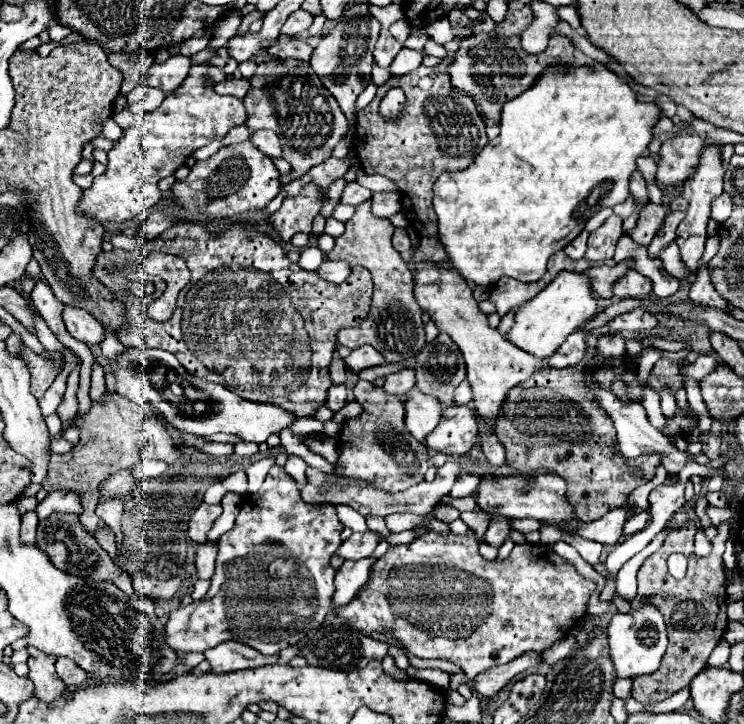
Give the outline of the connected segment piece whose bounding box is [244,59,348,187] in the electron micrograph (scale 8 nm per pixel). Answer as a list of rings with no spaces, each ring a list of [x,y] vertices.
[[[272,59],[268,63],[258,65],[254,77],[250,79],[252,87],[244,97],[244,105],[248,111],[248,129],[272,129],[278,133],[282,141],[282,157],[290,163],[292,171],[280,175],[280,185],[288,185],[290,181],[300,179],[312,167],[324,163],[338,141],[348,131],[348,119],[344,117],[336,99],[328,93],[322,81],[314,75],[310,63],[304,61],[278,61]]]

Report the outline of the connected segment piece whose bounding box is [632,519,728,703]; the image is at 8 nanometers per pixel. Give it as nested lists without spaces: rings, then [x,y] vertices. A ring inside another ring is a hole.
[[[686,519],[680,527],[676,527],[662,543],[662,547],[650,555],[644,565],[638,571],[638,595],[634,599],[634,607],[640,609],[640,605],[652,603],[656,609],[660,609],[666,629],[668,629],[668,651],[664,655],[662,667],[648,675],[634,679],[634,699],[640,703],[658,703],[666,697],[674,695],[682,681],[688,685],[700,669],[706,667],[708,657],[716,643],[722,639],[728,617],[726,617],[726,577],[724,577],[724,565],[722,565],[722,553],[724,543],[728,539],[728,525],[720,525],[720,533],[712,539],[712,551],[708,557],[696,557],[694,555],[694,535],[698,531],[698,523],[694,519]],[[670,553],[682,553],[688,557],[688,573],[684,579],[674,579],[668,573],[666,559]]]

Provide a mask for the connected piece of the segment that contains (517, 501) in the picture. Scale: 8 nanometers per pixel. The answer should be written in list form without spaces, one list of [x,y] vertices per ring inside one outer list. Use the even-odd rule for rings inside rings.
[[[512,473],[506,477],[496,477],[496,481],[478,485],[470,495],[476,497],[476,505],[494,515],[502,515],[508,519],[514,517],[534,517],[538,521],[548,521],[550,525],[568,523],[570,527],[576,527],[580,521],[572,515],[572,507],[568,505],[566,497],[566,481],[554,473]]]

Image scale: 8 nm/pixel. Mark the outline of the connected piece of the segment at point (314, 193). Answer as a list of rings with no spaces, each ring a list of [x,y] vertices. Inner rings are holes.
[[[310,183],[300,191],[300,195],[286,197],[282,201],[282,207],[268,219],[282,243],[290,243],[292,235],[296,233],[310,233],[312,219],[318,215],[322,207],[320,199],[320,187]]]

